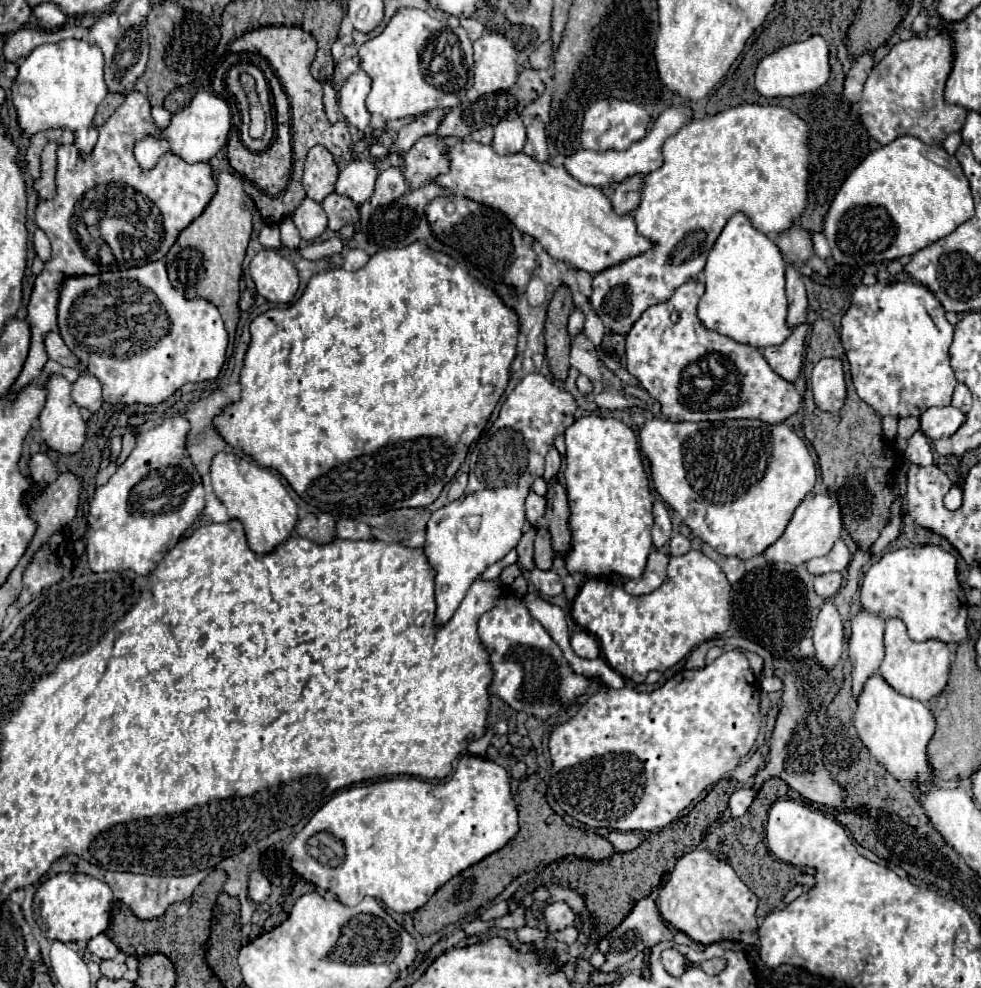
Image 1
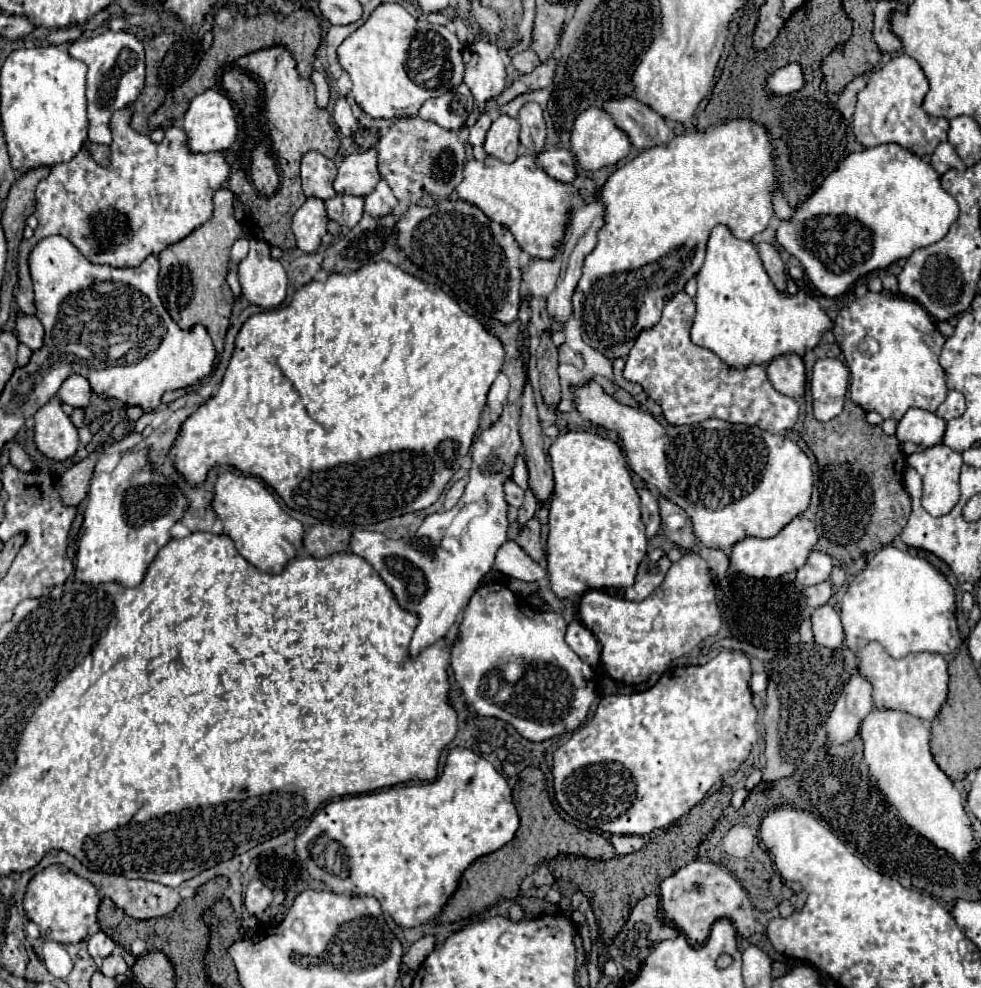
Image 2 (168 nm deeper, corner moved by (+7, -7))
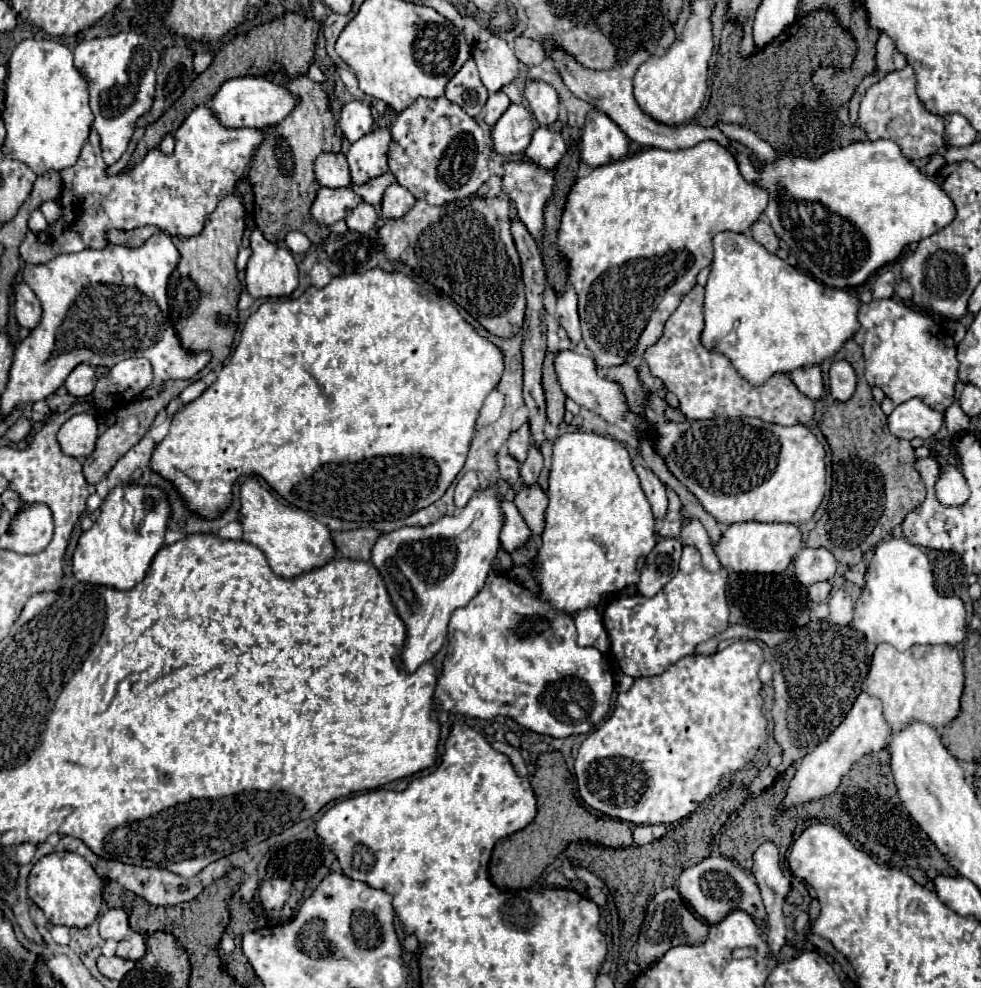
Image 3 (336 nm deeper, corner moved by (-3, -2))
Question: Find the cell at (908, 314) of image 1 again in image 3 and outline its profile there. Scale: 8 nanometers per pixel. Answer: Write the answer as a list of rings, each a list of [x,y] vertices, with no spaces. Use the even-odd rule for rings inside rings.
[[[872,300],[868,304],[860,306],[858,312],[860,328],[854,334],[856,344],[864,352],[864,362],[866,362],[866,380],[870,388],[882,388],[886,398],[890,398],[896,406],[910,400],[910,398],[920,398],[926,402],[930,408],[944,412],[952,402],[954,402],[954,386],[956,386],[956,372],[958,372],[958,360],[956,360],[956,346],[952,336],[944,334],[940,326],[922,310],[908,306],[900,300]]]

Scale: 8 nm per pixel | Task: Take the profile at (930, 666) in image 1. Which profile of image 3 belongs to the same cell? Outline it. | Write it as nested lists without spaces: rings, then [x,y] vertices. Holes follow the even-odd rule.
[[[878,644],[864,684],[866,692],[872,692],[872,696],[882,700],[884,718],[894,732],[912,720],[926,722],[932,728],[942,728],[954,720],[960,710],[960,696],[964,690],[962,660],[952,646],[916,646],[908,652],[898,652],[892,644]]]

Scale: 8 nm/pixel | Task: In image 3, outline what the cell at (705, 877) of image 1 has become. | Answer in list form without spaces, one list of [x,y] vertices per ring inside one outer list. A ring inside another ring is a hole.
[[[708,856],[700,864],[686,868],[678,878],[678,892],[694,908],[696,916],[708,924],[718,924],[732,910],[742,910],[756,920],[766,918],[756,878],[744,868],[740,868],[734,860],[724,856]]]

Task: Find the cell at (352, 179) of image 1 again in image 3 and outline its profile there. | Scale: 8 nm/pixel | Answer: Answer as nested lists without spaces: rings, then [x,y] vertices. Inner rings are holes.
[[[376,128],[352,144],[346,160],[350,164],[352,184],[366,184],[368,180],[388,172],[388,146],[390,130]]]

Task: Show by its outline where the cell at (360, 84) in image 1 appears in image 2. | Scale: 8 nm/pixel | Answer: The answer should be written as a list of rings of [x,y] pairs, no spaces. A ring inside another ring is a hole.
[[[338,99],[336,105],[334,105],[334,123],[338,127],[338,131],[344,135],[344,137],[352,137],[358,129],[358,119],[354,117],[350,105],[346,103],[346,99]]]

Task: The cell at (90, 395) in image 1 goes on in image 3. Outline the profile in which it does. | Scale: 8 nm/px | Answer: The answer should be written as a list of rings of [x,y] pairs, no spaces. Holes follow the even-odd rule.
[[[80,364],[76,366],[70,376],[66,378],[64,386],[68,388],[70,396],[86,396],[92,394],[94,386],[96,386],[96,376],[94,376],[94,368],[90,368],[88,364]]]

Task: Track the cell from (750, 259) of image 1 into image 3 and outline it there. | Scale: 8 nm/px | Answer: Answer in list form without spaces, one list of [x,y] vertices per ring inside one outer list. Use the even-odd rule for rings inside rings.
[[[718,232],[714,236],[714,262],[706,284],[706,326],[702,332],[702,344],[708,350],[722,352],[750,384],[760,386],[776,372],[786,374],[796,368],[820,364],[822,360],[832,358],[842,344],[854,336],[856,328],[860,328],[858,306],[860,300],[856,300],[850,292],[830,288],[816,282],[812,276],[798,272],[778,256],[768,254],[766,248],[752,236]]]

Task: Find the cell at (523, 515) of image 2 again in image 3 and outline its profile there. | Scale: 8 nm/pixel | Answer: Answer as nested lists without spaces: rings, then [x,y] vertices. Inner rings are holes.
[[[530,446],[528,450],[528,458],[526,462],[520,466],[520,476],[522,476],[522,482],[528,484],[528,486],[534,486],[538,482],[538,476],[542,472],[542,454],[538,452],[536,446]]]

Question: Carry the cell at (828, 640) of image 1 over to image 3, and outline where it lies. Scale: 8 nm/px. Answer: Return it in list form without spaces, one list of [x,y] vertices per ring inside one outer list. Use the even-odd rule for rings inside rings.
[[[836,590],[830,600],[830,622],[836,626],[848,626],[852,624],[852,600],[844,590]]]

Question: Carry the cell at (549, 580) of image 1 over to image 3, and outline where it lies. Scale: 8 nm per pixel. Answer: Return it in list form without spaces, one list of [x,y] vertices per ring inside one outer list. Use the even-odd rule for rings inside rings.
[[[502,500],[502,508],[504,508],[504,514],[506,514],[506,522],[504,522],[504,528],[502,528],[502,534],[500,534],[500,540],[502,540],[502,548],[512,554],[514,550],[522,548],[528,544],[532,532],[530,528],[524,524],[524,518],[520,516],[518,508],[508,502],[508,500]]]

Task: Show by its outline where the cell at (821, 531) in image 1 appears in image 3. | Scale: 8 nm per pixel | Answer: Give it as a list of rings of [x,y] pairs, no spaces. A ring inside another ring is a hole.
[[[744,522],[732,524],[724,530],[720,544],[714,544],[714,552],[722,566],[730,566],[736,572],[784,572],[798,550],[804,548],[804,536],[798,524],[760,524],[760,522]]]

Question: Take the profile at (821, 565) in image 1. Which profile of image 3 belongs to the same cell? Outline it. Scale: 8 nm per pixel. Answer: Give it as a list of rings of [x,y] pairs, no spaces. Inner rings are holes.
[[[802,548],[794,560],[796,578],[810,586],[820,580],[830,580],[836,574],[838,562],[826,548]]]

